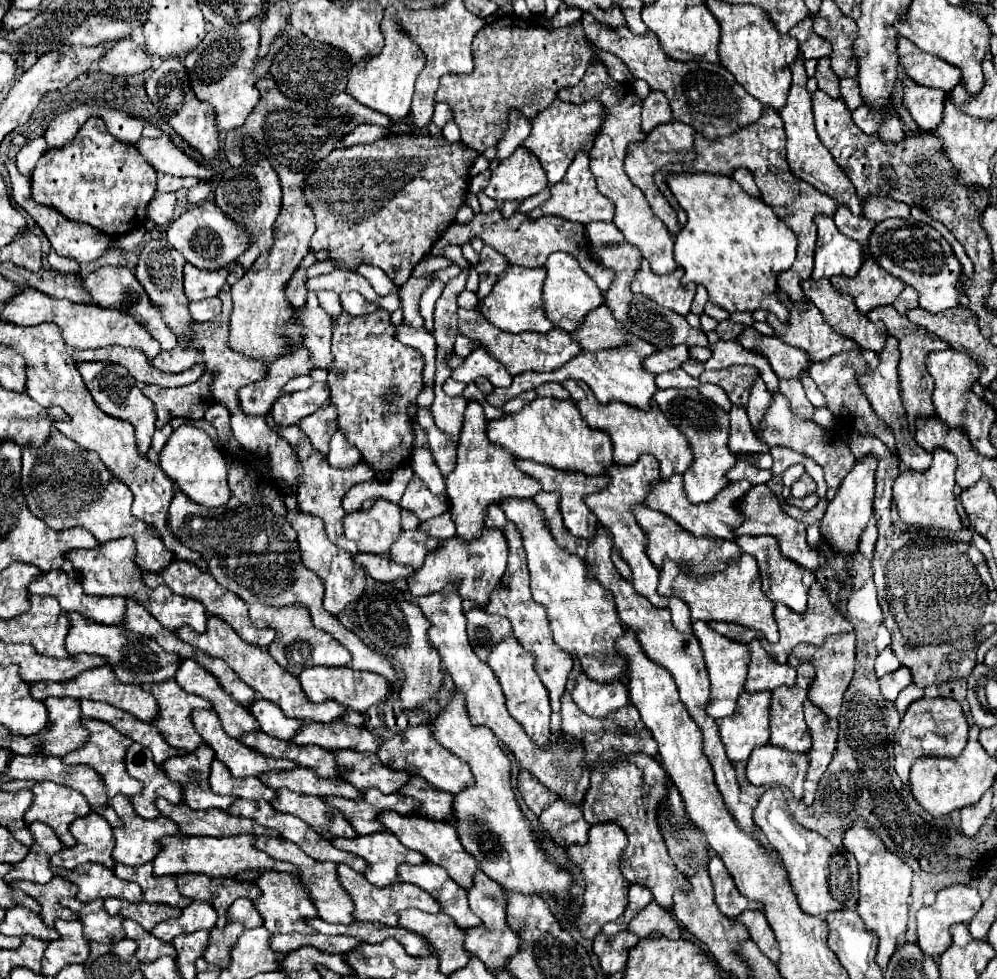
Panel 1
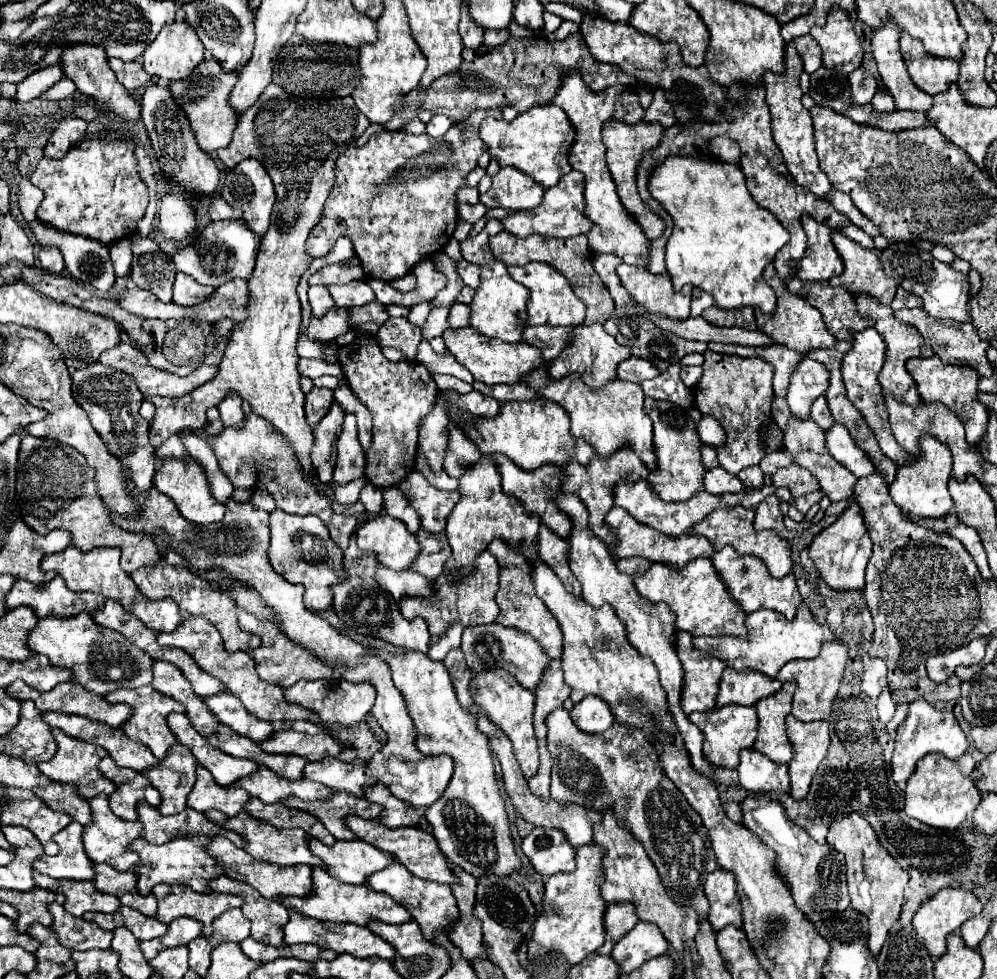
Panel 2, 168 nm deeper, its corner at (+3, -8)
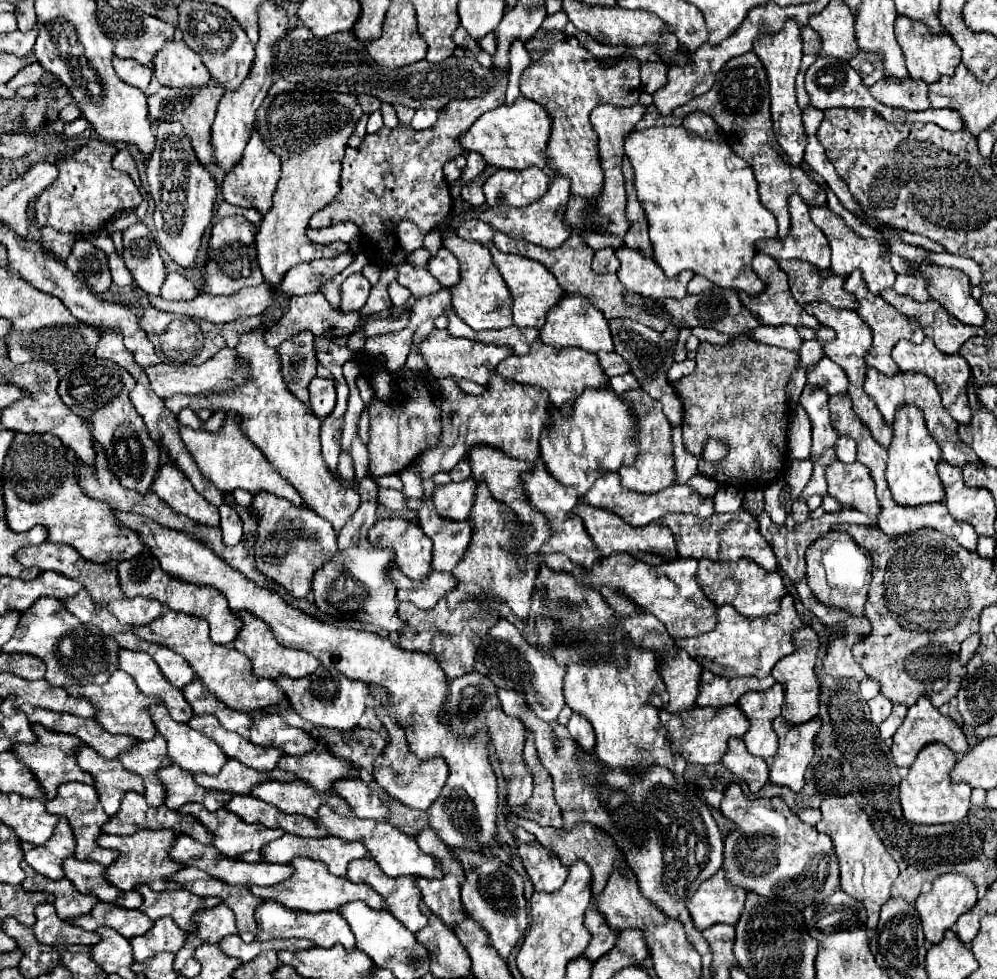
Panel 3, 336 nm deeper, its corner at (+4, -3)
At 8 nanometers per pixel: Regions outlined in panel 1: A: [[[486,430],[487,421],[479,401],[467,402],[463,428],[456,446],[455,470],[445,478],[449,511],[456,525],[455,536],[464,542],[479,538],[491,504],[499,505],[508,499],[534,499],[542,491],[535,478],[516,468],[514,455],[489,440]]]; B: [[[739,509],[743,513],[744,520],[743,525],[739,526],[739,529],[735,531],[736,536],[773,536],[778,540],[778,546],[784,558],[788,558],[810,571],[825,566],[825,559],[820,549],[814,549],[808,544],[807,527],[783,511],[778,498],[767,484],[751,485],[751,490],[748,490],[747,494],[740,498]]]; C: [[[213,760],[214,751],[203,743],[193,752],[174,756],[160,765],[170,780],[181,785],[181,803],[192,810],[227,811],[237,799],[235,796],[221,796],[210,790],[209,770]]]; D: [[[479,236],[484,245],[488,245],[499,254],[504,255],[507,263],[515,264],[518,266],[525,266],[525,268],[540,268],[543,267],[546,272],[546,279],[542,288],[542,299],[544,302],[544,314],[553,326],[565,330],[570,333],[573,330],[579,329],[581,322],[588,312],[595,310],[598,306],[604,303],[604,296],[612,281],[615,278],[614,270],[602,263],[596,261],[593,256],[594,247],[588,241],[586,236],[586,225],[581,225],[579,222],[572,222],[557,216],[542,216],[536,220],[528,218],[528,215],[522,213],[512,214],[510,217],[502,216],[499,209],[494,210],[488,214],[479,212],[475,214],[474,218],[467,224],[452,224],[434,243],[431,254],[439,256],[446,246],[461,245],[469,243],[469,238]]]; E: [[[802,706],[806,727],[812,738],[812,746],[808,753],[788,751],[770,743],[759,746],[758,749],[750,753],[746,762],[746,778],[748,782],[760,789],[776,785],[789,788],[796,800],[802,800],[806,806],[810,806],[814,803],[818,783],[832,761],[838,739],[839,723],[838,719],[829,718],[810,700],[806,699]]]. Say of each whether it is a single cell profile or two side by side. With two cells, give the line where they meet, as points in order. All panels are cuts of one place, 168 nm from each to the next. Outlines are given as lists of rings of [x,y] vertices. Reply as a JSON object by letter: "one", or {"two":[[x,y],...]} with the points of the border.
{"A":"one","B":"one","C":"one","D":{"two":[[543,266],[547,255],[551,251],[565,251],[589,275],[603,296]]},"E":{"two":[[807,754],[808,764],[802,784],[803,800]]}}

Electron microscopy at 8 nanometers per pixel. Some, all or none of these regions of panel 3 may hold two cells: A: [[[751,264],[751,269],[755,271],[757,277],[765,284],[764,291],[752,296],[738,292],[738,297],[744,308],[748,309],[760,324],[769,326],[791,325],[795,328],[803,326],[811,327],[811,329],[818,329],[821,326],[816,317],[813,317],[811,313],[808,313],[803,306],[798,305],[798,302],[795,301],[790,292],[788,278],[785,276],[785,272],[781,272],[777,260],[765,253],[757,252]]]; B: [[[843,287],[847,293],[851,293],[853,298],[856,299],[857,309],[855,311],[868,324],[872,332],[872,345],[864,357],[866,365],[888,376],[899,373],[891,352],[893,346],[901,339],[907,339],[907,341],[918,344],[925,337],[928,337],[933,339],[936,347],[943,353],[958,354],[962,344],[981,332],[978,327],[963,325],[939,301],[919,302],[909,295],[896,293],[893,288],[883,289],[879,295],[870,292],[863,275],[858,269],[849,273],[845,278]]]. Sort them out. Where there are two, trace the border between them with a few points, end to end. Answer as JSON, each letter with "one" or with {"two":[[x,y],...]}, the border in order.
{"A":"one","B":{"two":[[879,293],[899,312],[911,316],[925,336]]}}

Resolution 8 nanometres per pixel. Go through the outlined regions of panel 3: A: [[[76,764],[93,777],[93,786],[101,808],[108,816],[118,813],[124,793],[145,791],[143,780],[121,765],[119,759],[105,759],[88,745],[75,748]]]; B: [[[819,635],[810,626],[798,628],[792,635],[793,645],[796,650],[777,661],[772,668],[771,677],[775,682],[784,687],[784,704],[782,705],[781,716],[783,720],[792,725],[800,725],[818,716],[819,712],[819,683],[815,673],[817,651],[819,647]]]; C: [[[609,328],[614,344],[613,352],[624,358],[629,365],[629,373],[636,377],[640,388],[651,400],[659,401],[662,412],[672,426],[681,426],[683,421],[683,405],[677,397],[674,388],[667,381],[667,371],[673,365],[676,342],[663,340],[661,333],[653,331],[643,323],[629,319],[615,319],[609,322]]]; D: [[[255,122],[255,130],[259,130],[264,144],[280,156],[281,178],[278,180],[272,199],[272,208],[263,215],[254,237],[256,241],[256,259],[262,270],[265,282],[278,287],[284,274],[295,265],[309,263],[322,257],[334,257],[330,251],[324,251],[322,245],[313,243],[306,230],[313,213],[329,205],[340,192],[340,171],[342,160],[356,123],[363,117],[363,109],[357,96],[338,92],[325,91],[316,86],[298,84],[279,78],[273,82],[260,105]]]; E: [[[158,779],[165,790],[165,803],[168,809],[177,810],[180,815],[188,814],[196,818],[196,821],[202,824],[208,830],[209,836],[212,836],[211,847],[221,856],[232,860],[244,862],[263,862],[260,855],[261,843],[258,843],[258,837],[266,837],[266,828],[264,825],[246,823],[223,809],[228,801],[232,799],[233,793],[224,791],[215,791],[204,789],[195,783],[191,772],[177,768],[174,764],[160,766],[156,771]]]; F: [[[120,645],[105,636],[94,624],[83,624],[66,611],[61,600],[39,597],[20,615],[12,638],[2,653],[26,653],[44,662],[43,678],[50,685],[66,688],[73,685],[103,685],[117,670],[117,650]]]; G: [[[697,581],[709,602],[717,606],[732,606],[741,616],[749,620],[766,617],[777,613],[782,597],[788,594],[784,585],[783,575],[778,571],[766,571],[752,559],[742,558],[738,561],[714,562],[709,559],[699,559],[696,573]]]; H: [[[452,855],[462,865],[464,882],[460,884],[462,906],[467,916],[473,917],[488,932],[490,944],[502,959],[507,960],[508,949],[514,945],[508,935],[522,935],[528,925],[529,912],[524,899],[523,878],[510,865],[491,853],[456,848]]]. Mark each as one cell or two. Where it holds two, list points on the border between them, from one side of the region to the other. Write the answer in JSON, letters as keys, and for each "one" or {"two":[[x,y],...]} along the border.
{"A":"one","B":"one","C":"one","D":"one","E":{"two":[[222,808],[210,810],[200,803],[187,802],[176,809]]},"F":"one","G":"one","H":"one"}

